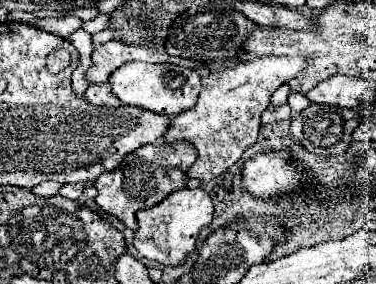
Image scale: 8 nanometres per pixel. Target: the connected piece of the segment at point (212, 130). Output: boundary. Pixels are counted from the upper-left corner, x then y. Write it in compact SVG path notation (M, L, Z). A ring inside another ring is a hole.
M259 57L203 77L203 89L195 107L175 115L165 133L165 143L185 139L197 149L197 161L189 167L187 177L211 181L235 165L245 149L255 143L261 125L261 113L267 109L273 91L287 79L297 77L297 73L303 69L303 57Z

